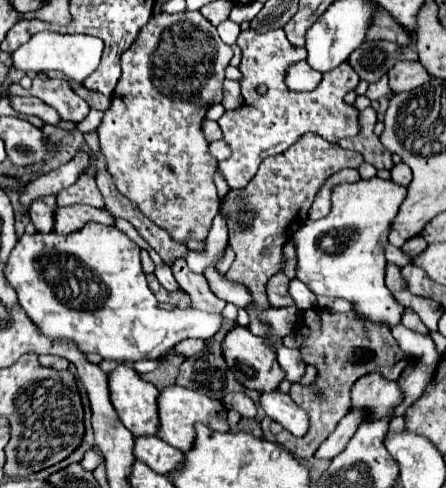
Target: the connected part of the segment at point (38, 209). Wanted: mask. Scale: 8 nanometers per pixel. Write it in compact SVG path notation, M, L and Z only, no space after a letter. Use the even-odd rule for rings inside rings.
M40 197L38 201L32 203L28 217L40 233L52 233L54 213L56 213L56 197Z

